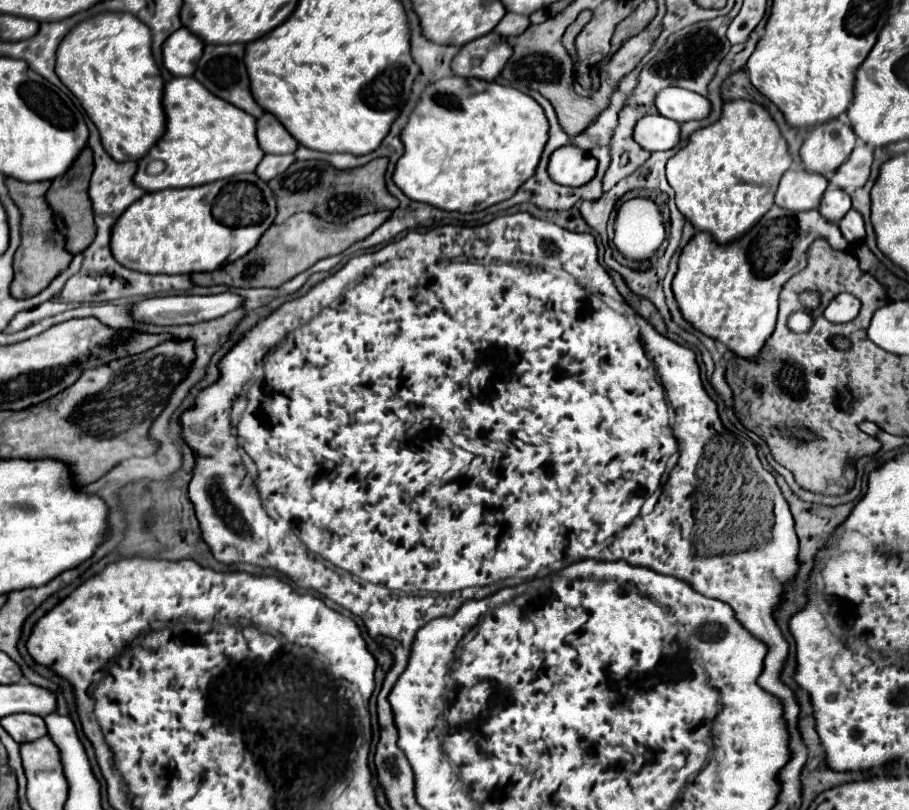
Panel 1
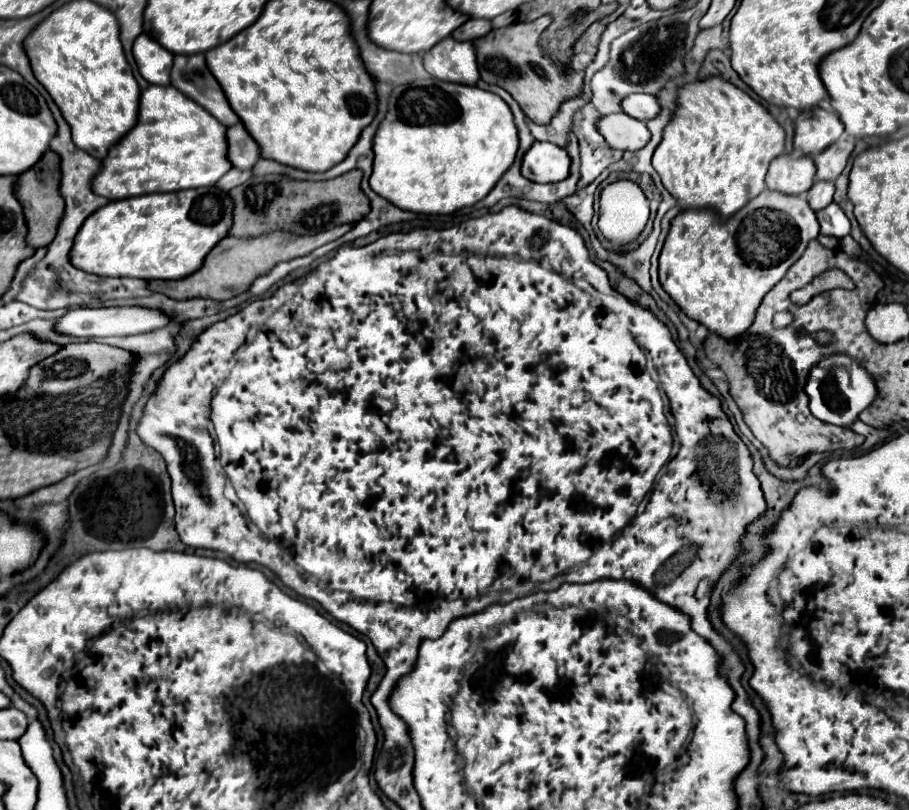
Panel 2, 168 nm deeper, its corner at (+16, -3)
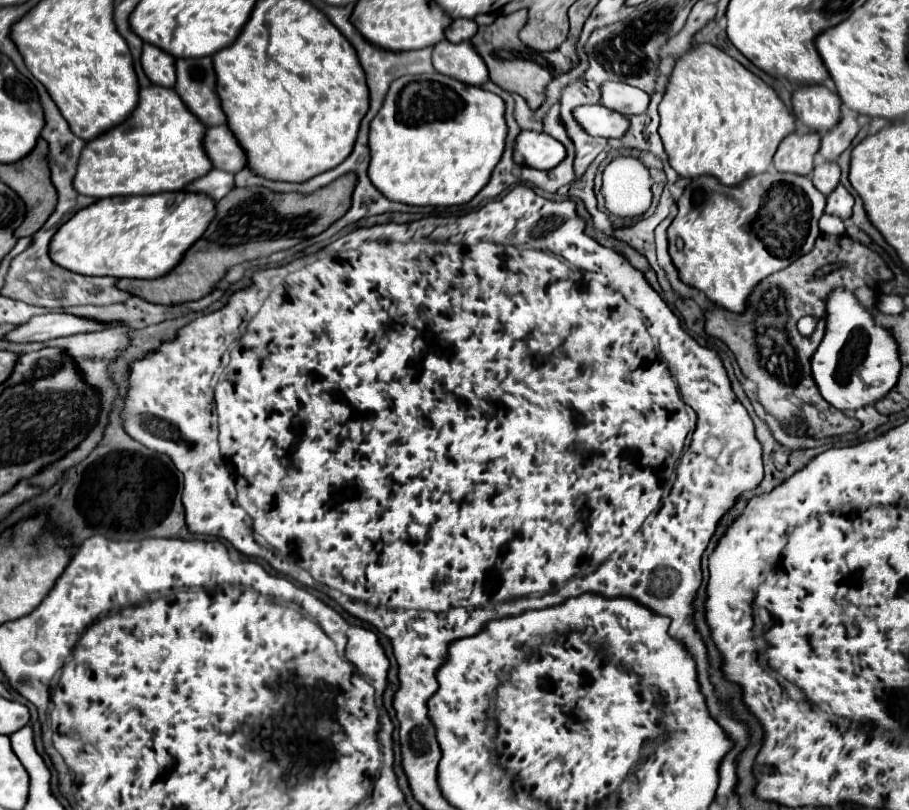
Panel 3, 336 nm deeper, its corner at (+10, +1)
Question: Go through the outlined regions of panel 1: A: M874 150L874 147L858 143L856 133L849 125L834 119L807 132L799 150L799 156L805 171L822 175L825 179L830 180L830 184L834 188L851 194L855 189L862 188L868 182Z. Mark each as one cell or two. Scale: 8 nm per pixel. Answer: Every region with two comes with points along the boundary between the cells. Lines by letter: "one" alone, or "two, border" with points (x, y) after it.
A: two, border (858, 144), (844, 161), (830, 179)

